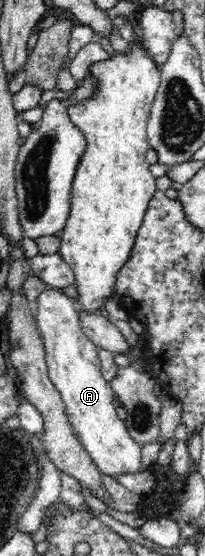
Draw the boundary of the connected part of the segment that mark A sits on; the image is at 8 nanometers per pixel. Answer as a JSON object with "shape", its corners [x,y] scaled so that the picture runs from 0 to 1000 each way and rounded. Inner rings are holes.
{"shape":[[[224,516],[161,550],[176,583],[210,612],[220,649],[229,651],[229,676],[249,680],[268,698],[288,701],[307,727],[317,727],[317,741],[327,741],[337,759],[346,759],[361,779],[405,800],[415,813],[449,824],[454,835],[478,842],[488,853],[512,856],[698,849],[688,833],[693,804],[639,788],[605,757],[571,745],[551,698],[537,694],[537,687],[498,676],[478,640],[483,624],[434,613],[434,608],[405,597],[395,576],[385,576],[385,565],[376,563],[376,543],[307,529],[293,520]]]}

